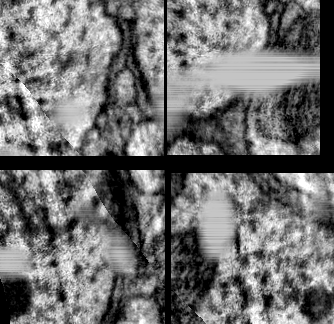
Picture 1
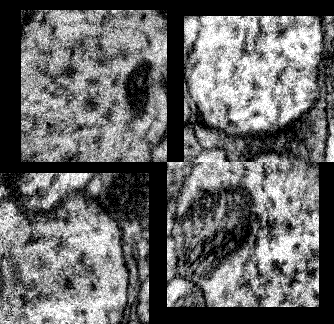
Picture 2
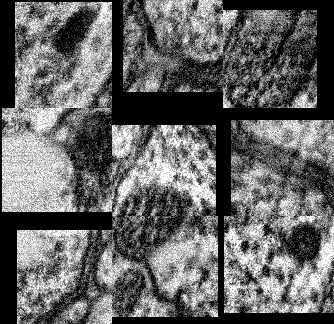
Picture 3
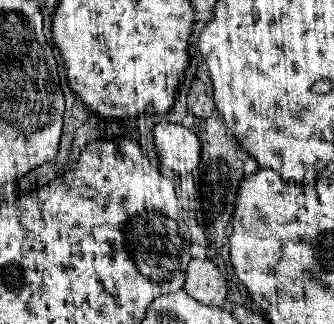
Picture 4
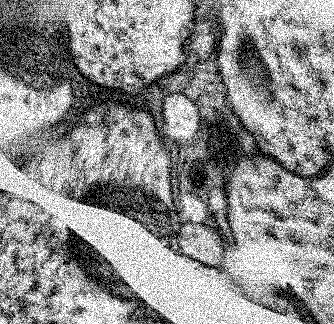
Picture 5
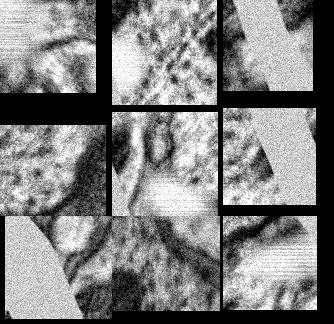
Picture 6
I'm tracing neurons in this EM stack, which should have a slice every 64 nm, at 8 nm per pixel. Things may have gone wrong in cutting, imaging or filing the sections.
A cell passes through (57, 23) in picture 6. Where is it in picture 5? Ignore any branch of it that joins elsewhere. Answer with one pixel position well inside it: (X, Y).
(199, 242)

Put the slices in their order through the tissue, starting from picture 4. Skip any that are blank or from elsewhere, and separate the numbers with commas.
4, 1, 3, 2, 6, 5

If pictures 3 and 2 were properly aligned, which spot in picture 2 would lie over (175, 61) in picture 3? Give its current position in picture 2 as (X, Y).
(239, 136)

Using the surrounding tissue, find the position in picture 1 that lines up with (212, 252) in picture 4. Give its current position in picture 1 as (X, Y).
(135, 290)

